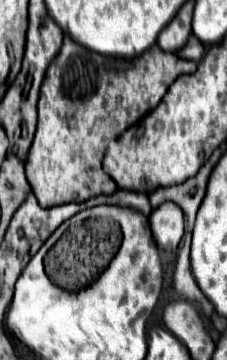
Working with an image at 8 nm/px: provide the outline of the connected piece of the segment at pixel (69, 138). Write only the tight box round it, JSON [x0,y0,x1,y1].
[26,36,196,208]

